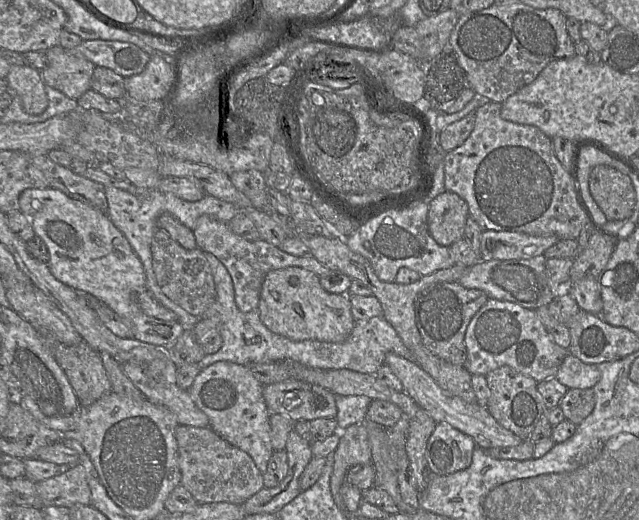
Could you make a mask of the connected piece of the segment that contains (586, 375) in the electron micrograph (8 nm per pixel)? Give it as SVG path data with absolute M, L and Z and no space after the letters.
M568 353L555 376L560 383L571 388L593 388L601 379L597 364L588 364Z

